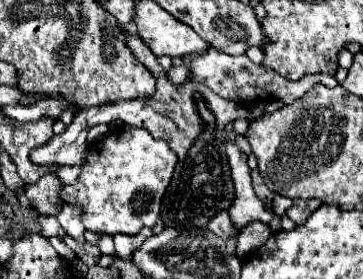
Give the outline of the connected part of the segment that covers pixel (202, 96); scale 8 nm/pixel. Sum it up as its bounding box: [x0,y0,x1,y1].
[30,32,254,228]

